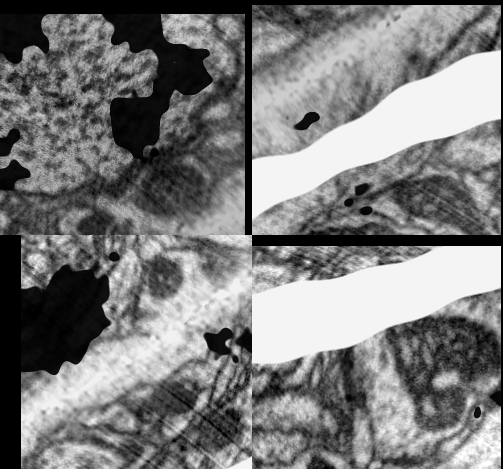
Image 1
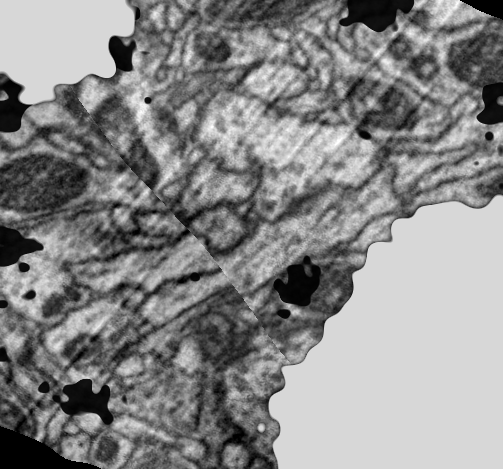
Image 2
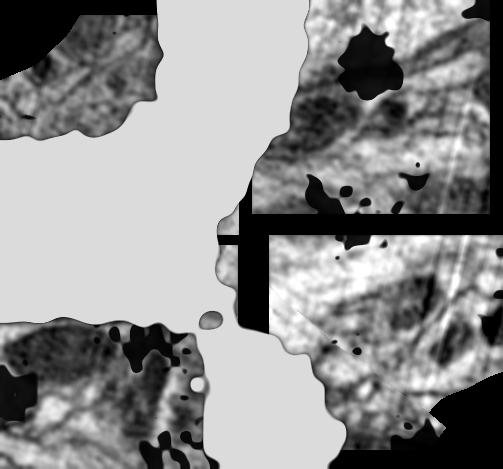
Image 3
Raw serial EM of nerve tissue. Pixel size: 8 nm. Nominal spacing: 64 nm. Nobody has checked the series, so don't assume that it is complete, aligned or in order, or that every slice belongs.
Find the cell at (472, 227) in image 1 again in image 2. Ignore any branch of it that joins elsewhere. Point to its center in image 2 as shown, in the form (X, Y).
(384, 107)

